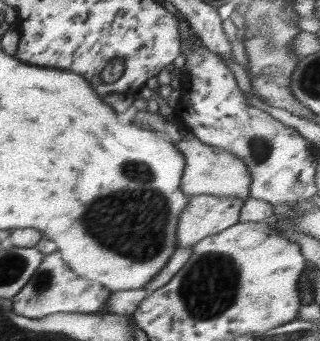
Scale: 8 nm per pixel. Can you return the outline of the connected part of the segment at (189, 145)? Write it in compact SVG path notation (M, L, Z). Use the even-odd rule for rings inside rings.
M182 121L178 122L180 122L180 125L177 125L178 130L184 137L180 142L174 143L174 145L185 157L186 164L180 182L182 192L189 195L205 194L219 196L220 198L240 198L242 202L248 200L252 175L250 175L246 164L232 155L232 152L203 144L193 132L187 129Z

